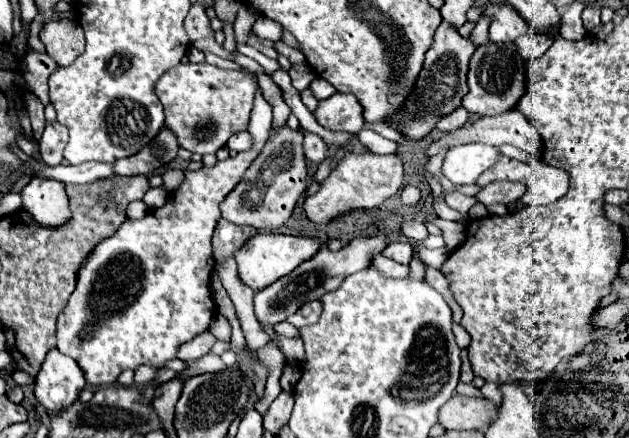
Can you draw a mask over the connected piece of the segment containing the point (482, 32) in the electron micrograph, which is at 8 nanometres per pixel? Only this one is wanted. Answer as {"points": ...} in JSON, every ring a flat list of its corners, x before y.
{"points":[[481,16,475,28,472,30,470,39,476,47,481,44,486,44,489,41,488,28,490,23,491,18,488,16]]}

